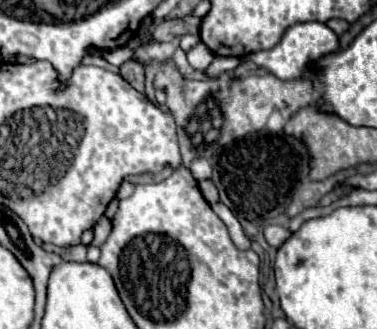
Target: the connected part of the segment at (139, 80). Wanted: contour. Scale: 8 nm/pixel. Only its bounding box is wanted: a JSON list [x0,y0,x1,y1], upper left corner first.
[119,61,143,91]

